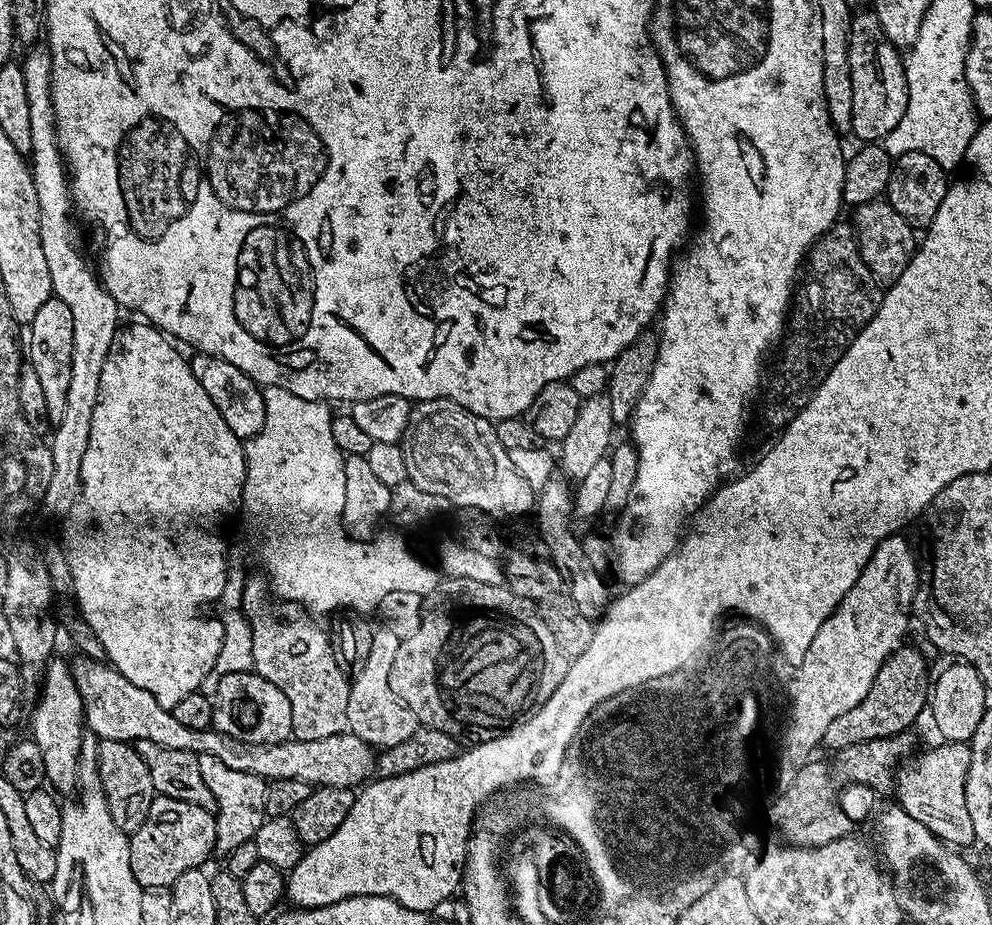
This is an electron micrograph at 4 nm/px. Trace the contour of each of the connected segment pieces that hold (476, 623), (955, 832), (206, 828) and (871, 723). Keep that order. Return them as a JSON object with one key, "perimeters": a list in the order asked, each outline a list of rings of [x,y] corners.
{"perimeters":[[[[451,577],[445,579],[444,582],[445,584],[440,588],[440,601],[433,608],[431,605],[427,609],[422,626],[418,626],[418,630],[414,634],[410,634],[410,638],[400,642],[398,654],[394,658],[394,666],[390,666],[390,690],[394,690],[394,694],[413,712],[417,721],[425,728],[442,730],[458,742],[464,742],[468,739],[468,741],[476,742],[493,740],[495,736],[516,727],[517,724],[544,705],[546,698],[550,698],[550,694],[554,694],[554,690],[558,690],[562,678],[568,672],[570,660],[560,649],[560,642],[551,633],[551,623],[547,619],[544,621],[532,609],[535,607],[531,603],[521,600],[520,595],[512,591],[511,587],[505,586],[503,583],[491,584],[464,577]]],[[[940,742],[937,748],[928,748],[925,752],[917,751],[911,758],[905,759],[894,773],[894,793],[900,808],[910,814],[910,818],[922,822],[949,846],[964,850],[968,843],[976,840],[974,826],[970,822],[970,810],[966,810],[966,774],[970,768],[970,747],[964,742]]],[[[157,795],[150,806],[150,814],[146,814],[146,822],[137,832],[131,833],[128,845],[130,846],[130,870],[134,870],[134,878],[144,890],[168,890],[186,870],[199,868],[208,855],[213,855],[216,846],[216,817],[202,806],[194,806],[185,800]]],[[[901,646],[896,649],[888,660],[885,661],[881,669],[878,670],[877,677],[874,678],[870,692],[866,694],[866,698],[853,706],[846,714],[841,714],[838,718],[834,718],[830,726],[826,729],[823,740],[823,747],[832,748],[831,750],[839,750],[846,746],[858,746],[858,742],[870,742],[878,738],[890,738],[897,736],[900,732],[907,732],[913,726],[912,723],[920,716],[920,711],[925,711],[926,705],[930,700],[930,676],[928,680],[928,664],[924,661],[924,656],[916,648],[907,648]]]]}

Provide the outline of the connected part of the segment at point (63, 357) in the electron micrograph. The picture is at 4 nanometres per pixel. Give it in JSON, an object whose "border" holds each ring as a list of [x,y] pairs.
{"border":[[[58,299],[46,301],[34,314],[32,323],[26,328],[26,360],[32,364],[38,374],[39,384],[43,387],[43,397],[46,398],[49,418],[52,422],[62,418],[62,409],[66,406],[66,389],[70,387],[70,366],[72,365],[72,343],[74,342],[74,318],[70,314],[70,306]]]}

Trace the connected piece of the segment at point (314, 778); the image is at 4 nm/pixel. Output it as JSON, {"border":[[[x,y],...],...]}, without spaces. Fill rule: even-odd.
{"border":[[[87,658],[77,661],[77,664],[71,665],[71,669],[80,697],[84,699],[84,722],[87,731],[100,740],[145,740],[158,742],[158,746],[170,746],[170,750],[214,754],[214,758],[222,758],[230,770],[262,776],[268,782],[301,780],[322,788],[355,789],[373,775],[377,753],[371,744],[353,732],[345,730],[330,738],[317,740],[289,738],[280,744],[247,744],[212,728],[189,730],[178,722],[178,718],[174,718],[170,708],[158,706],[158,698],[154,698],[154,694],[142,690],[142,686],[134,686],[134,682],[130,682],[111,664]]]}

